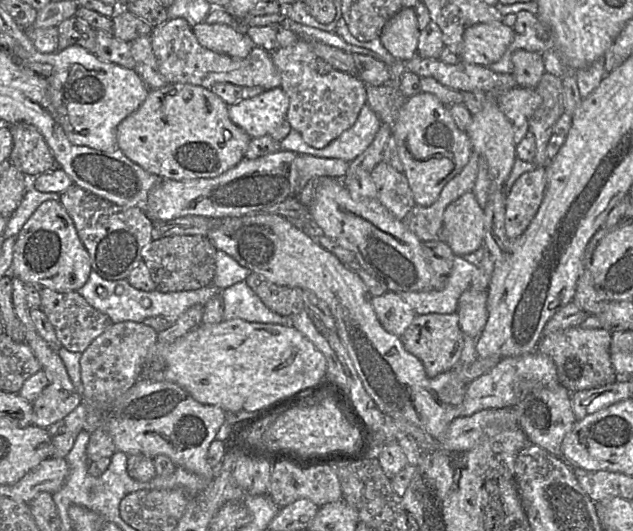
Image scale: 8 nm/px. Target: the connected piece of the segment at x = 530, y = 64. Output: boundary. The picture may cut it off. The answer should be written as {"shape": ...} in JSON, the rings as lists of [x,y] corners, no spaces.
{"shape":[[[519,49],[512,56],[513,76],[518,87],[536,89],[545,73],[542,53]]]}

